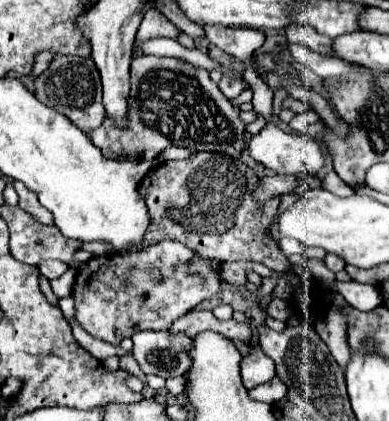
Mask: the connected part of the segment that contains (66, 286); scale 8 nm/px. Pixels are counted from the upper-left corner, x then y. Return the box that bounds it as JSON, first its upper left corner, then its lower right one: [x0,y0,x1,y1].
[50,267,78,297]

